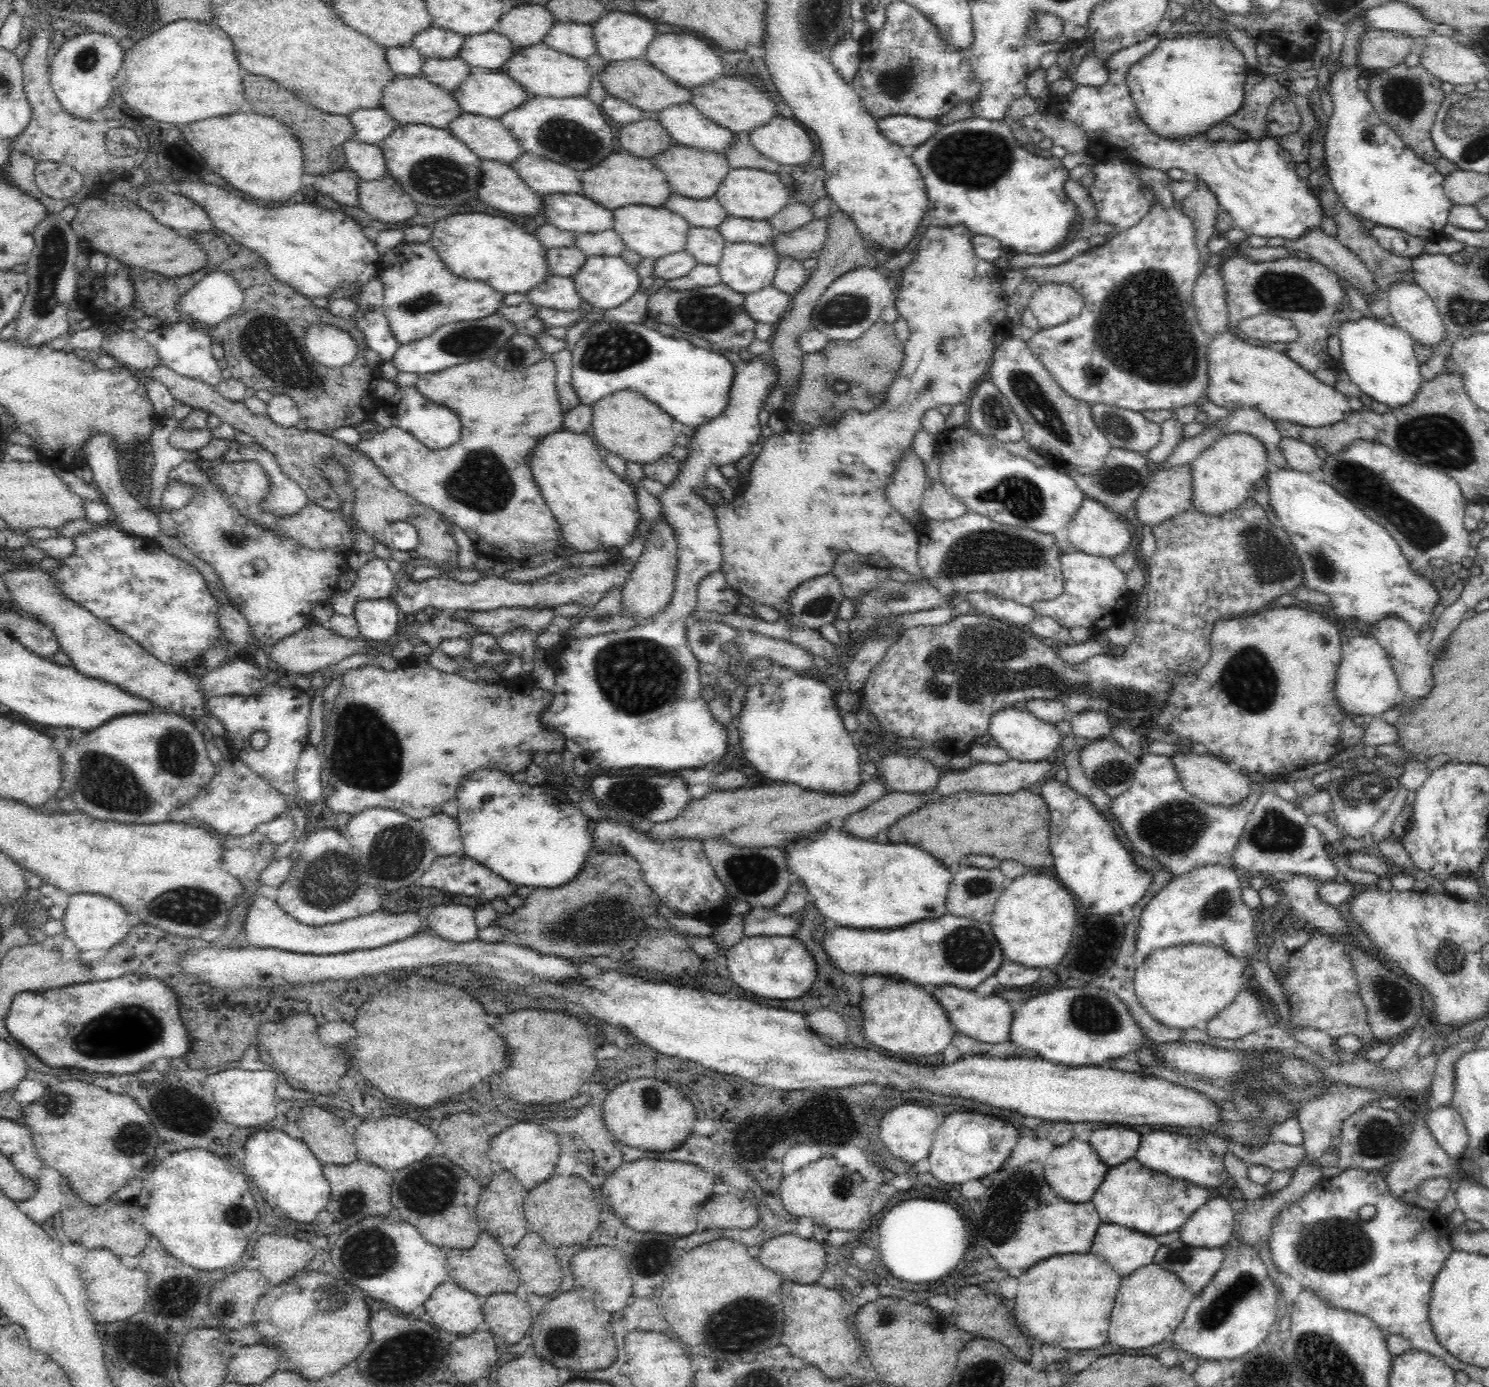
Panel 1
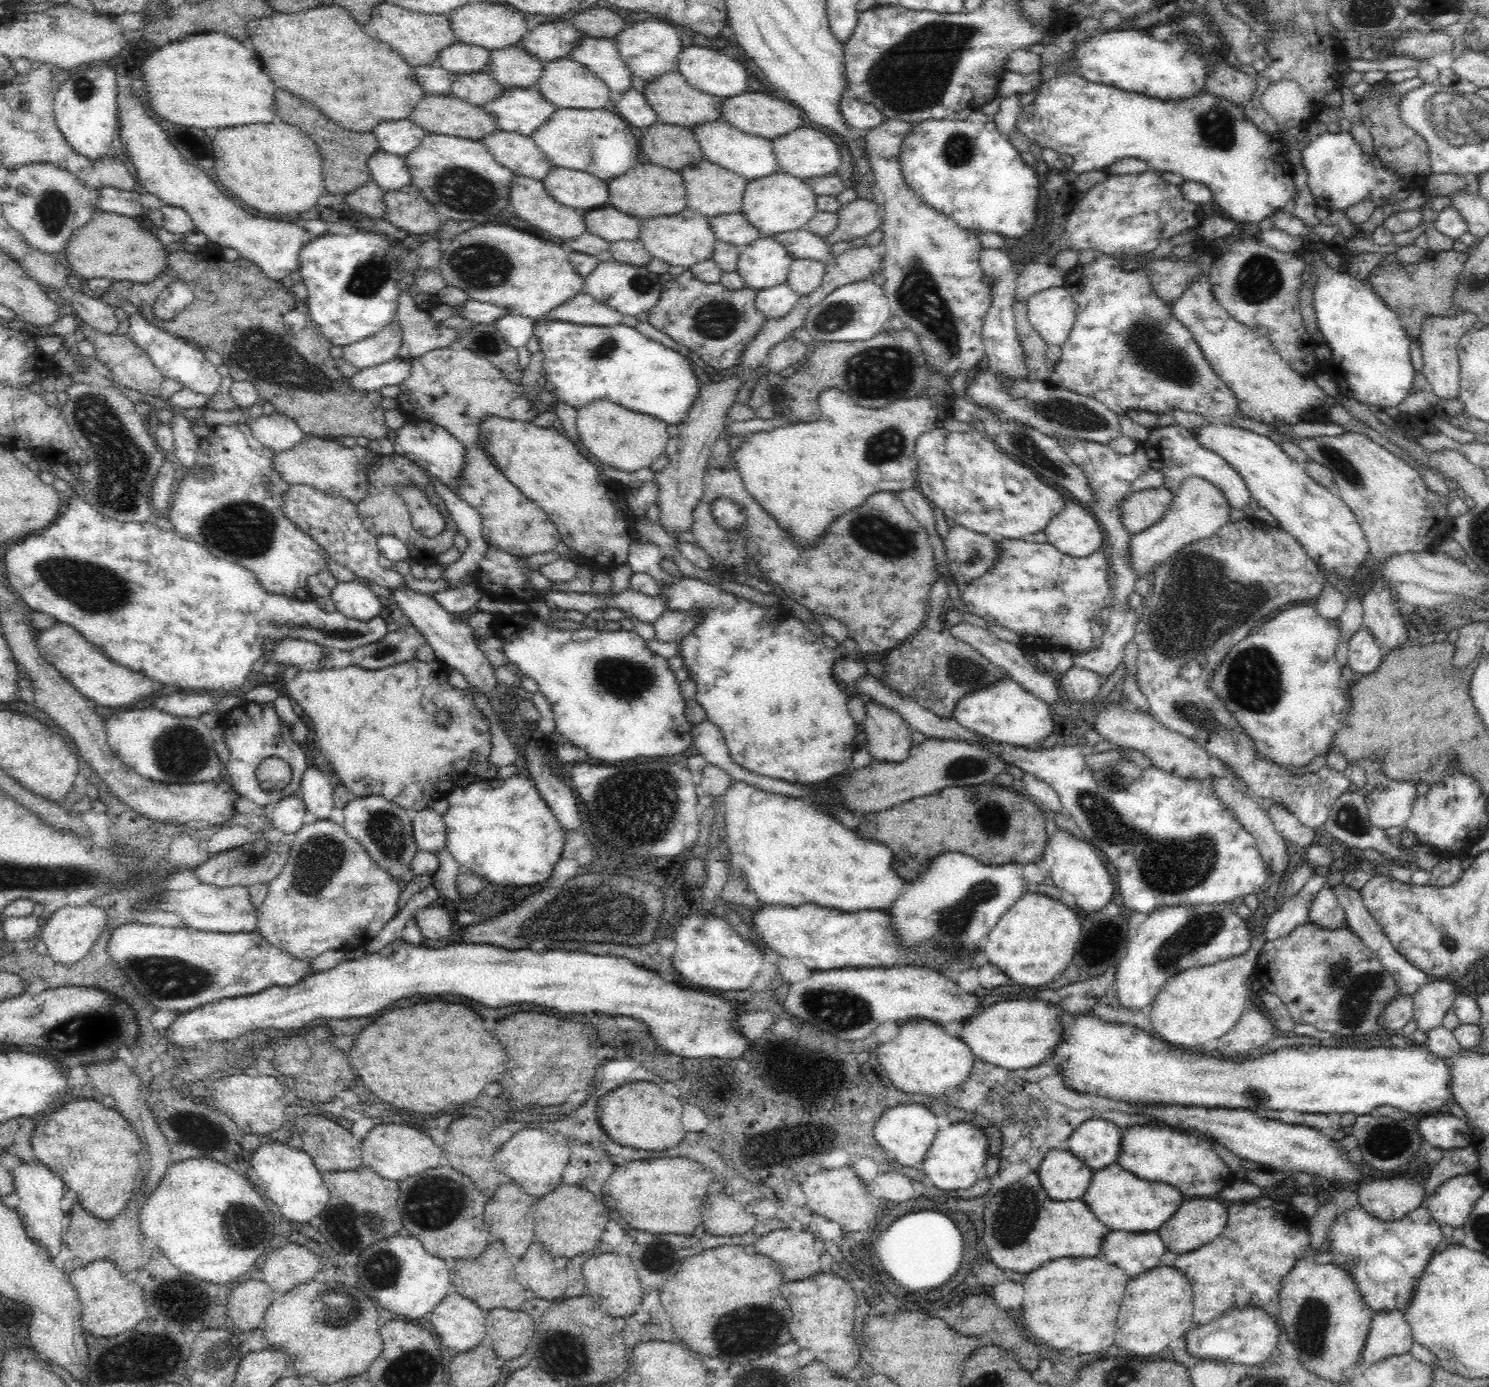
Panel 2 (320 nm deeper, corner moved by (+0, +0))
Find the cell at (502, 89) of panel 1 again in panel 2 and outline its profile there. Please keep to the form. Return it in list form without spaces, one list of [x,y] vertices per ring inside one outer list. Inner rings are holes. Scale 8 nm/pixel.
[[[537,84],[528,88],[504,88],[491,103],[483,107],[484,111],[495,118],[502,131],[529,137],[557,110],[544,98]]]

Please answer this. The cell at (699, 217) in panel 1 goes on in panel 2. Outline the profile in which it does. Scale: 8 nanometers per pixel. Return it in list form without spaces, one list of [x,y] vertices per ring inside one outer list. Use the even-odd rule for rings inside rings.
[[[741,212],[707,219],[718,241],[733,244],[740,249],[761,237],[759,230]]]

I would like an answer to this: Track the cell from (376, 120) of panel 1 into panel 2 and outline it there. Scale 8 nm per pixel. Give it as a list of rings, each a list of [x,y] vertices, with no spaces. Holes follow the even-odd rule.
[[[411,118],[381,122],[375,126],[373,133],[378,137],[382,151],[399,157],[410,154],[417,146],[420,146],[423,138],[427,134],[426,130],[418,126],[415,122],[412,122]]]

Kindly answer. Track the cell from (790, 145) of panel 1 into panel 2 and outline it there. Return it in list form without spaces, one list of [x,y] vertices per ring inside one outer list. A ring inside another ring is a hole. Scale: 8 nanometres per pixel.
[[[801,126],[791,133],[771,140],[773,151],[779,162],[779,170],[796,178],[809,179],[836,175],[840,166],[841,152],[836,142],[826,133]]]

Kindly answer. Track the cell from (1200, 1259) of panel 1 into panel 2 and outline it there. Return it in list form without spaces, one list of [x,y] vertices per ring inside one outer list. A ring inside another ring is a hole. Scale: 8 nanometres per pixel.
[[[1274,1193],[1256,1198],[1256,1202],[1248,1200],[1226,1204],[1226,1210],[1228,1220],[1224,1230],[1212,1242],[1207,1242],[1188,1254],[1180,1254],[1174,1264],[1174,1268],[1182,1270],[1191,1281],[1194,1292],[1194,1324],[1206,1324],[1221,1314],[1244,1307],[1262,1309],[1270,1317],[1278,1319],[1280,1289],[1284,1276],[1302,1256],[1314,1254],[1308,1230],[1309,1220],[1288,1200],[1278,1199]]]

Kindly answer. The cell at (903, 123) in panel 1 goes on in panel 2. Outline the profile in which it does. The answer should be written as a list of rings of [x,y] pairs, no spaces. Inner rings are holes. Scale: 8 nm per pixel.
[[[847,95],[840,96],[839,110],[844,117],[845,124],[850,124],[860,130],[868,130],[874,126],[882,124],[885,116],[882,115],[874,106],[856,99],[850,99]]]

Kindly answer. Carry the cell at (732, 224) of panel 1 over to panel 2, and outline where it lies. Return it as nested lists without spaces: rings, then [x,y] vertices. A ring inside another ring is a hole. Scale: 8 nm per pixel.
[[[807,228],[793,230],[773,236],[795,259],[808,259],[826,264],[830,254],[830,244],[824,237],[810,232]]]

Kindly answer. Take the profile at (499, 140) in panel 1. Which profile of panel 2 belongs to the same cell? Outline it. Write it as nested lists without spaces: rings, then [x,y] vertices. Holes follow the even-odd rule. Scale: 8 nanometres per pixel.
[[[500,130],[484,137],[482,141],[496,162],[515,175],[543,182],[554,168],[531,136]]]

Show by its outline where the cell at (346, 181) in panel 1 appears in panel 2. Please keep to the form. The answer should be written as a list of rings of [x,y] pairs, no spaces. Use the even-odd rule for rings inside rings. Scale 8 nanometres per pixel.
[[[370,180],[359,189],[349,192],[344,198],[354,210],[372,218],[384,218],[386,214],[384,195],[385,190],[382,190],[377,182]]]

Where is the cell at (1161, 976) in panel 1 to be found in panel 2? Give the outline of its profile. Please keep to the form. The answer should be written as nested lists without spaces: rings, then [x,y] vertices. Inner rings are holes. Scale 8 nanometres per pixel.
[[[1260,935],[1240,956],[1186,969],[1169,978],[1156,995],[1149,1014],[1160,1039],[1177,1048],[1194,1050],[1196,1046],[1211,1047],[1224,1036],[1248,1008],[1247,1002],[1253,993],[1248,979],[1256,971],[1257,956],[1264,943]]]

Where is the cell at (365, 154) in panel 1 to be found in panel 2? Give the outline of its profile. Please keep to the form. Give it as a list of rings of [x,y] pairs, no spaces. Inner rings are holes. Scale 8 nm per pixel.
[[[380,150],[372,154],[367,165],[371,180],[377,182],[382,190],[400,190],[412,182],[405,156],[399,157]]]

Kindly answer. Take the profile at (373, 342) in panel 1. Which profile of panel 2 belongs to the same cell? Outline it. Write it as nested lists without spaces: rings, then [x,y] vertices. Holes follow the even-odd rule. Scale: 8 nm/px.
[[[360,230],[344,236],[344,234],[328,234],[316,236],[298,252],[296,268],[301,276],[301,281],[306,285],[307,297],[305,304],[309,308],[309,317],[313,320],[321,334],[336,346],[349,346],[366,337],[384,330],[386,325],[396,321],[398,312],[398,297],[400,289],[396,287],[403,278],[404,270],[401,268],[400,253],[397,250],[399,240],[392,240],[384,232]]]

